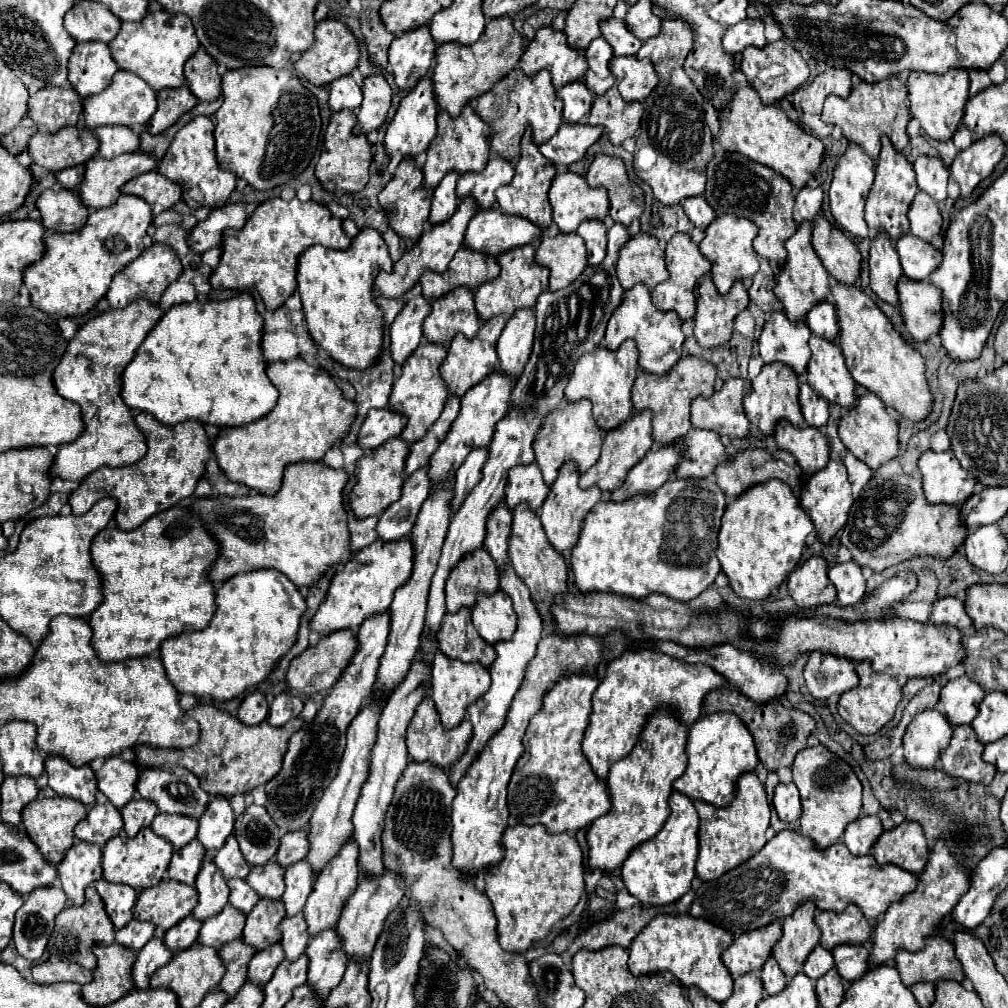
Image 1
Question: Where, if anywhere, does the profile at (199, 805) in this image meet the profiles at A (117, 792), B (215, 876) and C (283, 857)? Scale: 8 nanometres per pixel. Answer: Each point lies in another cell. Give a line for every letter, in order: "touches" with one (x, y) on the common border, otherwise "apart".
A: touches (136, 785)
B: apart
C: apart

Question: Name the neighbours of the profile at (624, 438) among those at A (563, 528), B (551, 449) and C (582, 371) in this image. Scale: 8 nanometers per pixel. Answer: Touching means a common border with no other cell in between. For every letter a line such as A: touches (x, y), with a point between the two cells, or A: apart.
A: touches (590, 486)
B: touches (599, 454)
C: touches (620, 423)

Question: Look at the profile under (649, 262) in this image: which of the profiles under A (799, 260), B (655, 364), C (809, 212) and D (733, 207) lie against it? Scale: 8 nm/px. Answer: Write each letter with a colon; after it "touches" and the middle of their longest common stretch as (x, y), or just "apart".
A: apart
B: touches (636, 283)
C: apart
D: apart

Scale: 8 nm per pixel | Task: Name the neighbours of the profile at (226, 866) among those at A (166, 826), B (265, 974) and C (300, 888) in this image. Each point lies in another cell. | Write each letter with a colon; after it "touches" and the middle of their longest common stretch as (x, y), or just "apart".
A: apart
B: apart
C: apart

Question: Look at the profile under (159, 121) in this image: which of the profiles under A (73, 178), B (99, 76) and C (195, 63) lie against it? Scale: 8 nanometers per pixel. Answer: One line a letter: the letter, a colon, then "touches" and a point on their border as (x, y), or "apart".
A: apart
B: apart
C: touches (192, 92)

